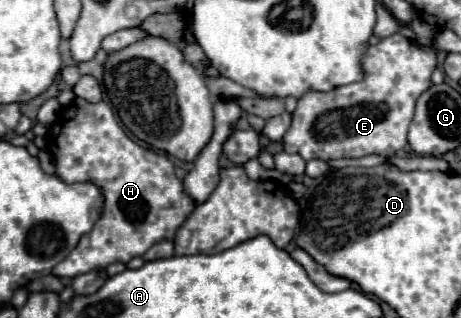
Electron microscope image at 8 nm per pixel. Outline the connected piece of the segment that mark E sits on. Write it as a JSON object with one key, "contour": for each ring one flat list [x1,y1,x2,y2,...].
{"contour":[[394,33,382,39,378,45,370,45,364,57,364,73,366,77,354,85,338,87,330,93,306,93,306,97,298,99,298,107,292,113,292,125,282,139,286,153,298,153,302,159,340,159,340,157,364,157,370,153,378,153,384,157,400,151,408,141,406,133,414,117,416,99,432,85,430,75,436,69,436,51,424,51,410,39,400,33]]}

